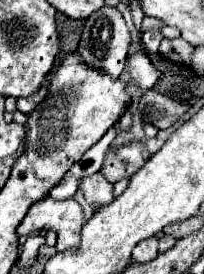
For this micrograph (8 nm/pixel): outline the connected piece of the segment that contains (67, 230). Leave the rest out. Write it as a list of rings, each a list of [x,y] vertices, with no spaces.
[[[41,199],[31,205],[25,219],[17,227],[19,237],[27,237],[35,231],[57,231],[57,247],[75,249],[79,245],[79,235],[83,227],[83,209],[75,199],[57,201],[57,199]]]

